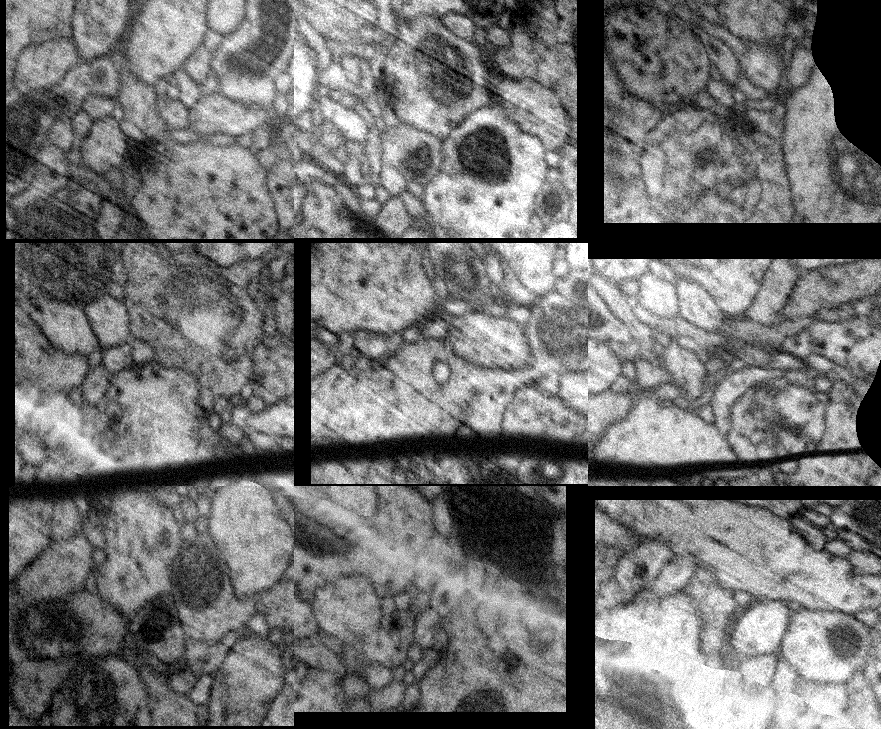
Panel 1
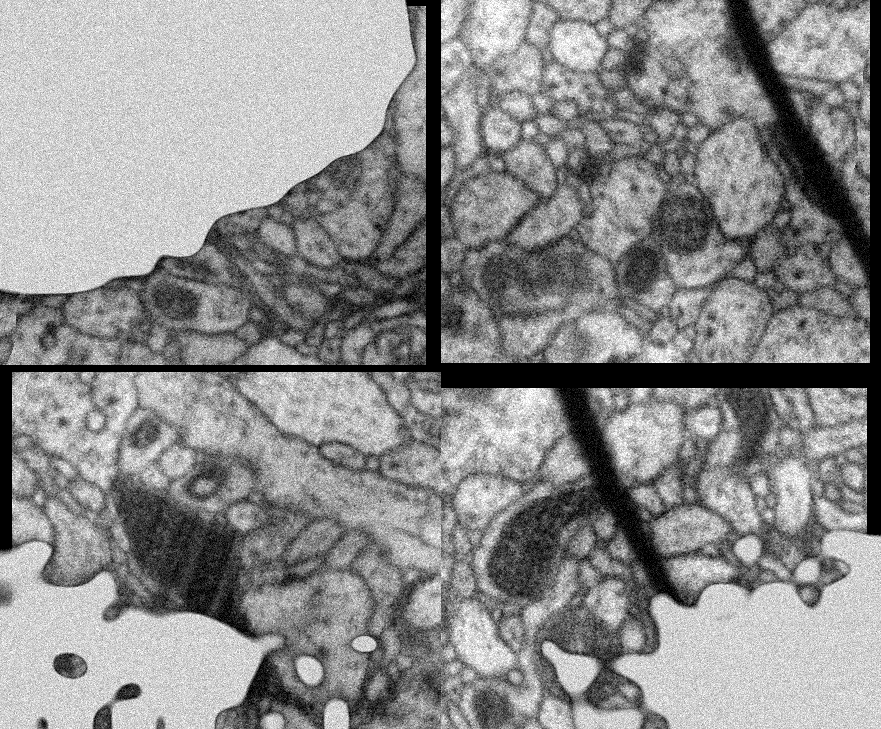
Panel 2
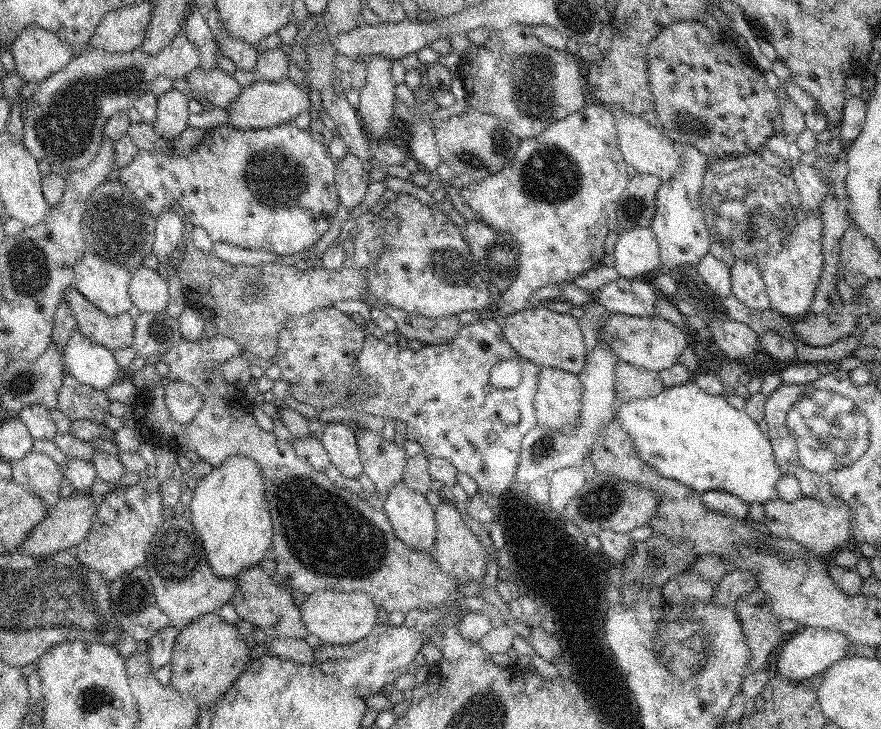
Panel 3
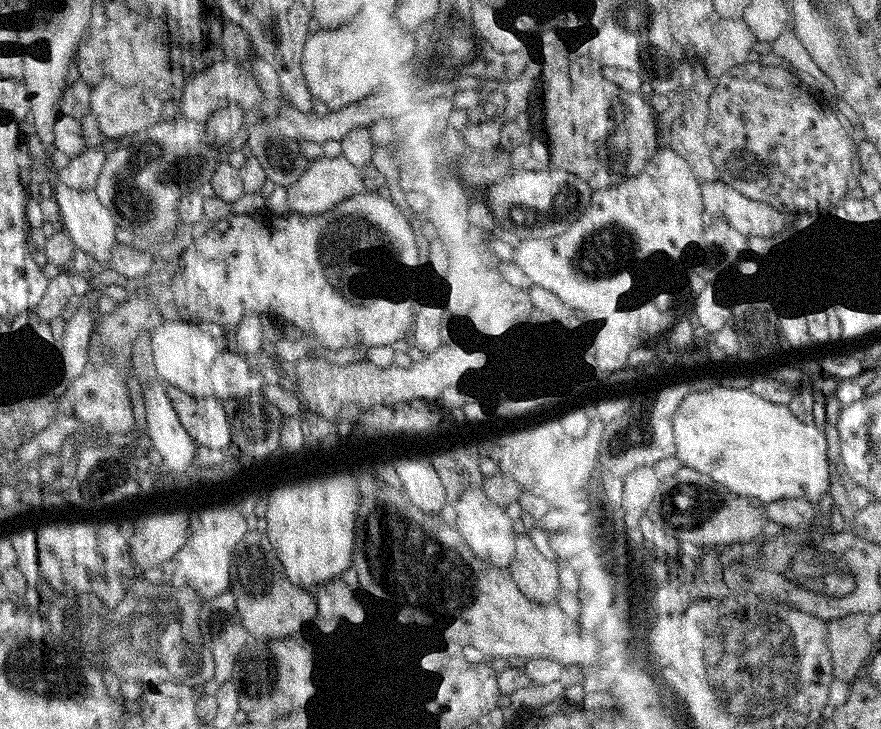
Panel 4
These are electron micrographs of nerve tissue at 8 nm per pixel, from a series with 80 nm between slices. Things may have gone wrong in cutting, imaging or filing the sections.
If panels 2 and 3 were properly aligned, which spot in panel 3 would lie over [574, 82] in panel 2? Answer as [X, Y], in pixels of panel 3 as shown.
[85, 405]

